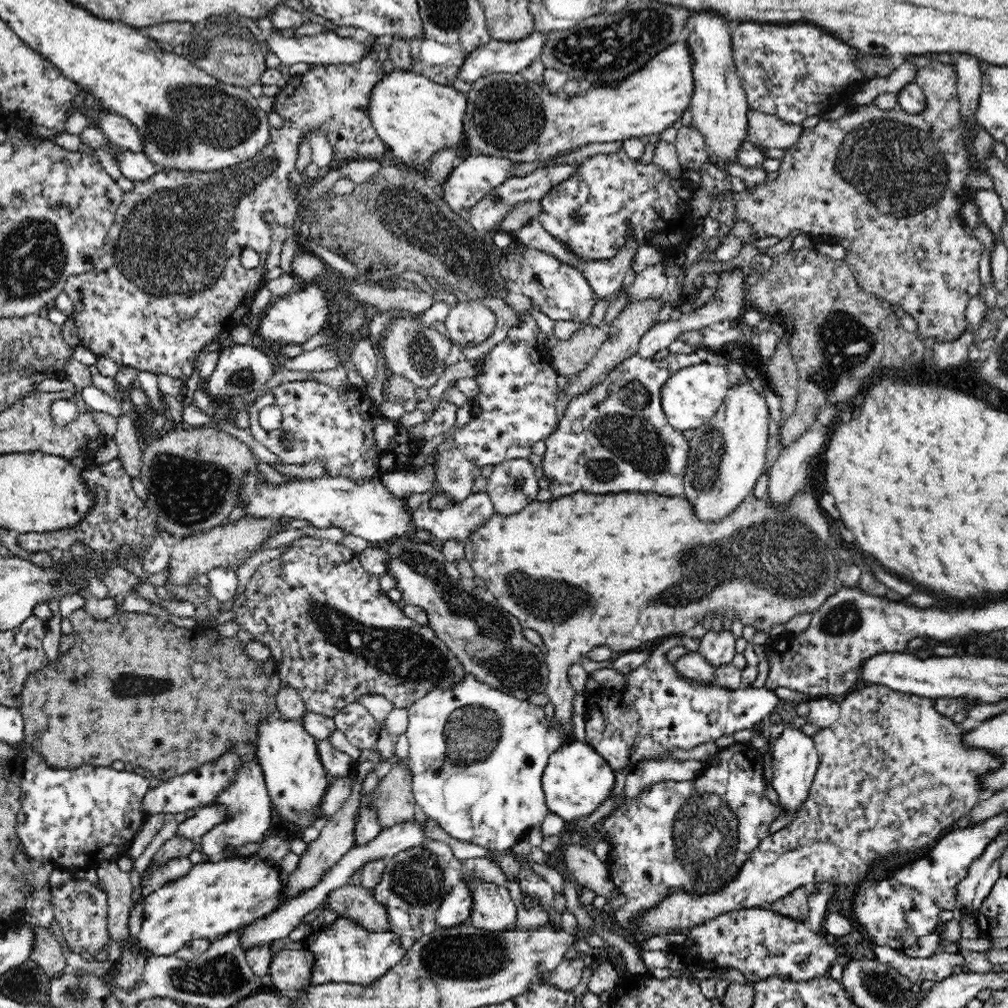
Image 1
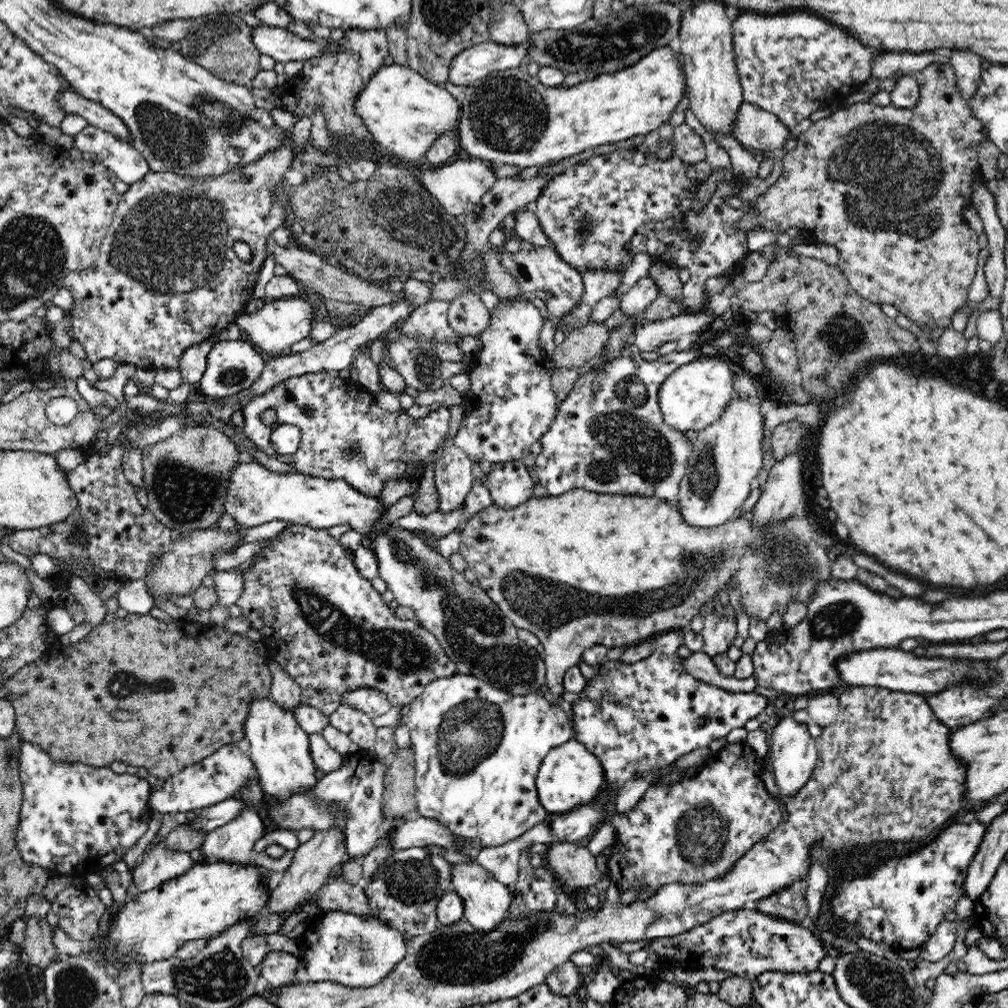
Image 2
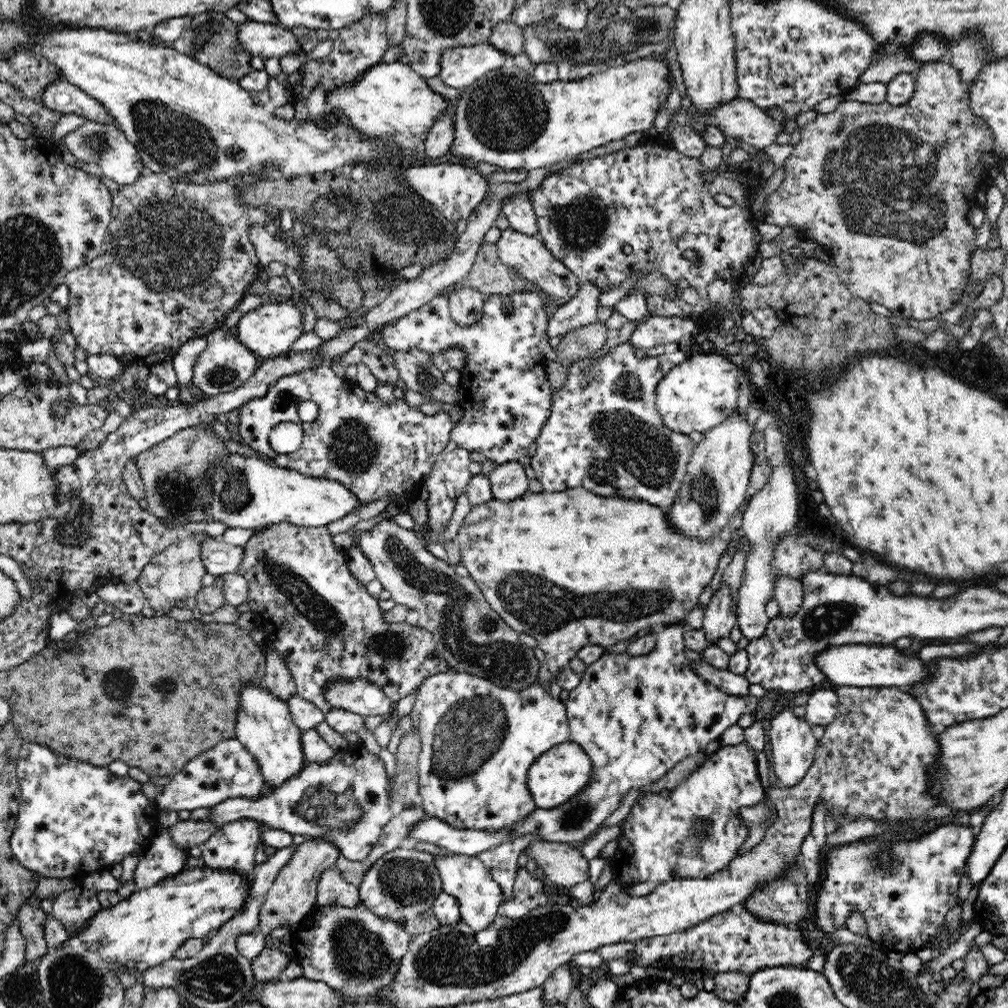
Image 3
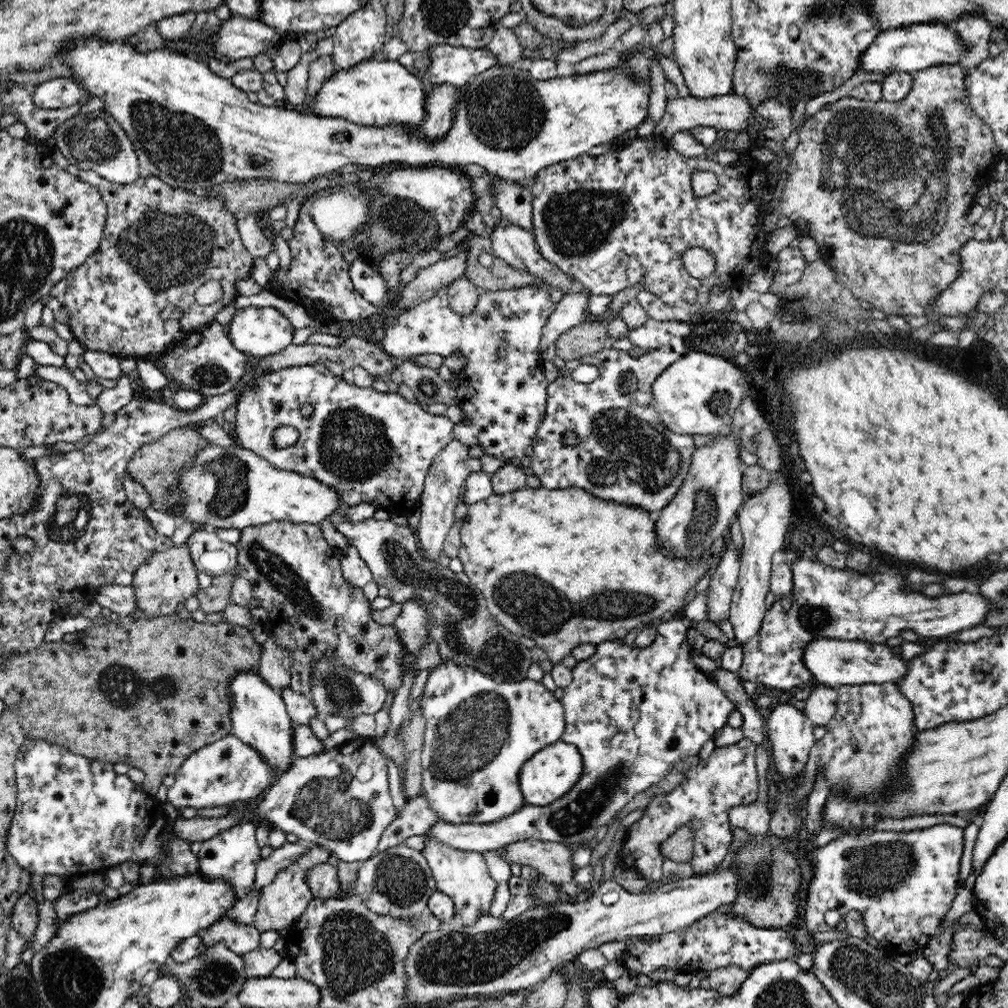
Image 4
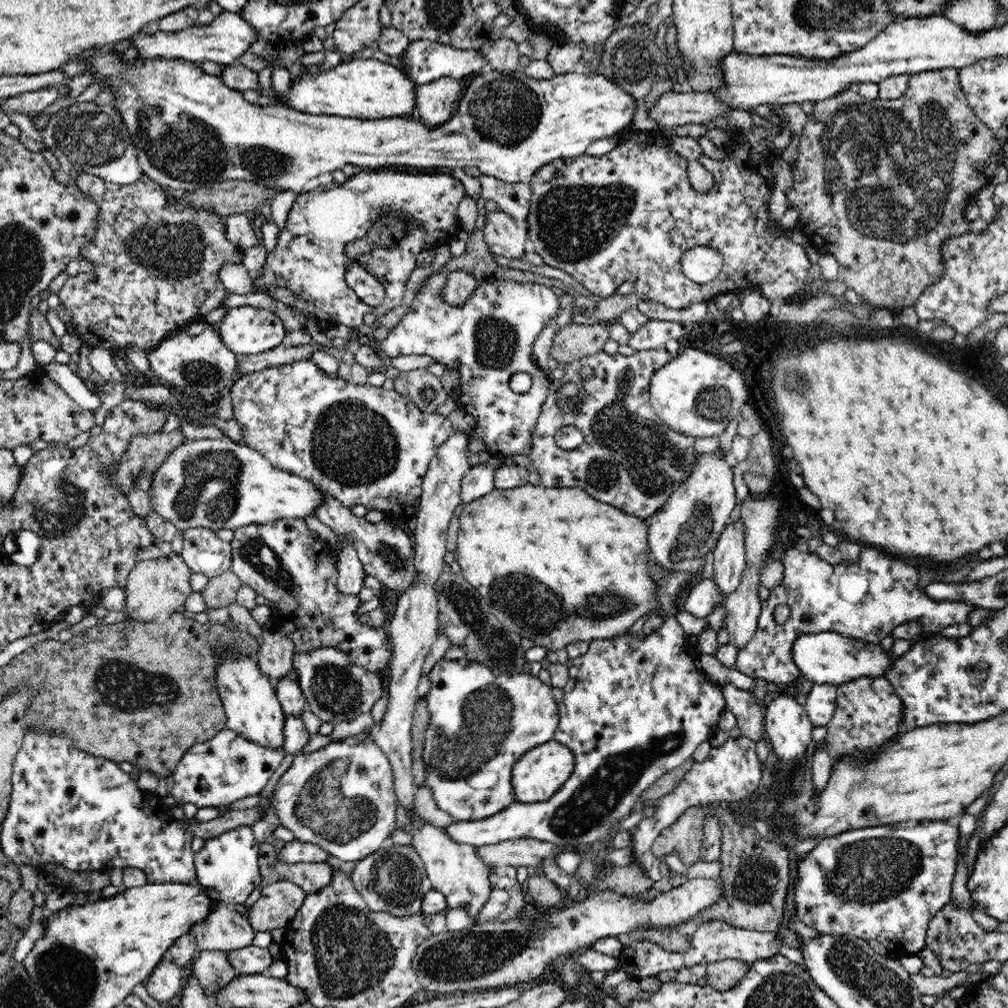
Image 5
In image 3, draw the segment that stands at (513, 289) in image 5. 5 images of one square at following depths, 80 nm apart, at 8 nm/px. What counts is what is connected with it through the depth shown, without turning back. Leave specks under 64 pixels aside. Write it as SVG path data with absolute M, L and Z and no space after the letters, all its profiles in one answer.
M527 289L522 292L514 292L514 294L510 294L510 296L498 296L496 294L488 295L485 296L482 320L478 320L478 324L472 324L472 326L462 328L452 319L451 311L449 310L449 299L445 296L437 295L435 298L432 298L428 304L423 305L421 308L415 309L409 314L406 314L406 316L402 316L402 318L395 323L385 326L381 330L382 345L390 352L410 351L411 349L418 349L428 353L442 353L443 351L448 351L449 349L461 349L464 351L468 357L468 363L461 370L463 380L459 382L458 388L456 388L456 397L458 398L458 402L460 408L462 408L464 416L462 416L462 419L453 427L450 434L450 441L455 442L458 446L466 449L467 451L481 452L487 459L492 460L498 465L512 461L526 462L528 460L528 446L536 442L538 436L542 433L542 428L545 427L546 422L548 422L550 418L550 414L552 414L551 408L553 404L553 388L546 375L547 360L542 354L540 354L540 348L538 348L538 344L540 340L542 340L544 332L549 324L548 314L546 314L549 302L550 300L547 296L536 289Z

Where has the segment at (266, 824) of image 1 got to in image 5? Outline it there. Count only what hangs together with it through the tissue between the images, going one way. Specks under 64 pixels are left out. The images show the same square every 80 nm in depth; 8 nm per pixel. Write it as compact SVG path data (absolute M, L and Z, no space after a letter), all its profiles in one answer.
M248 825L231 829L218 837L206 841L200 851L195 853L194 866L199 884L206 889L212 888L228 906L244 904L256 886L263 884L259 873L258 857L261 844L254 837L252 828Z

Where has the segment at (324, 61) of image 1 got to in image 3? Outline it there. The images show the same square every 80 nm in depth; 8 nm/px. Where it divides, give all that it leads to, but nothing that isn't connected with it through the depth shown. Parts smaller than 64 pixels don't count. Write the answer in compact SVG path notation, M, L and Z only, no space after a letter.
M248 19L244 23L239 23L236 36L239 45L252 57L272 57L279 60L289 52L297 50L300 50L299 54L304 54L300 47L302 42L297 41L292 31L276 24L259 23Z

